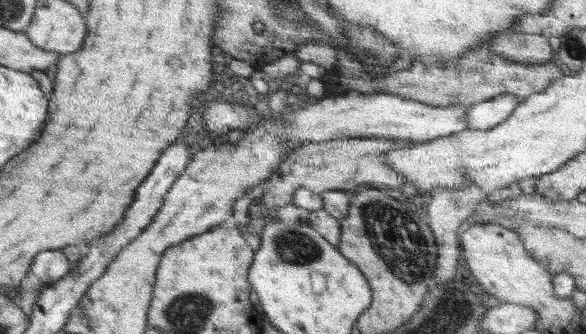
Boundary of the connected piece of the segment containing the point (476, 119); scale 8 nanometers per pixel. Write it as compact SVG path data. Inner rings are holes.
M506 93L493 99L473 104L466 110L467 130L483 131L505 121L520 104L518 95Z

